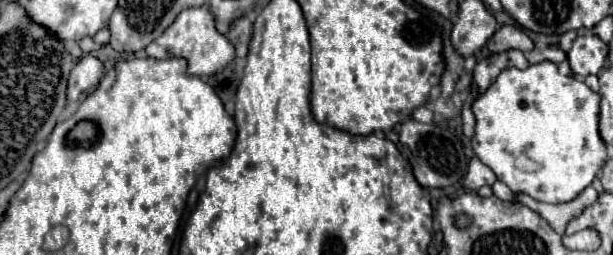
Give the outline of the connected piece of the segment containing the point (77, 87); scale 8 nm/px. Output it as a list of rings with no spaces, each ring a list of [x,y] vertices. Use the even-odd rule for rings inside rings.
[[[84,55],[82,59],[78,59],[68,79],[68,91],[66,91],[68,103],[80,101],[80,97],[90,87],[96,87],[102,79],[102,69],[104,65],[94,55]]]

